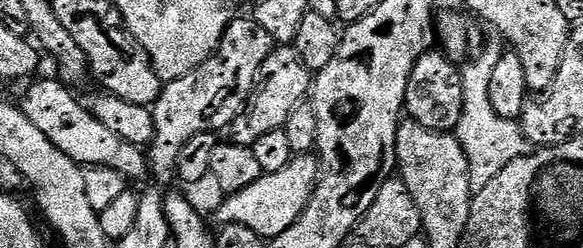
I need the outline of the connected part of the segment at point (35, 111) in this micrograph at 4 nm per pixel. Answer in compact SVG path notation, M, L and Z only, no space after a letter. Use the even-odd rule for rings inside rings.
M56 78L40 79L33 79L27 85L28 93L25 94L24 101L19 101L18 107L26 114L26 118L30 118L30 122L34 122L34 126L38 126L38 130L42 130L42 134L46 134L46 138L50 138L50 142L54 142L54 146L58 146L58 150L62 150L62 154L66 154L75 164L81 166L94 164L110 166L118 170L118 174L122 174L128 182L140 180L144 175L146 177L149 175L150 169L145 149L130 146L130 142L122 142L118 134L102 126L102 122L94 118L91 110L85 105L83 108L72 97L73 89L69 85L60 83Z

